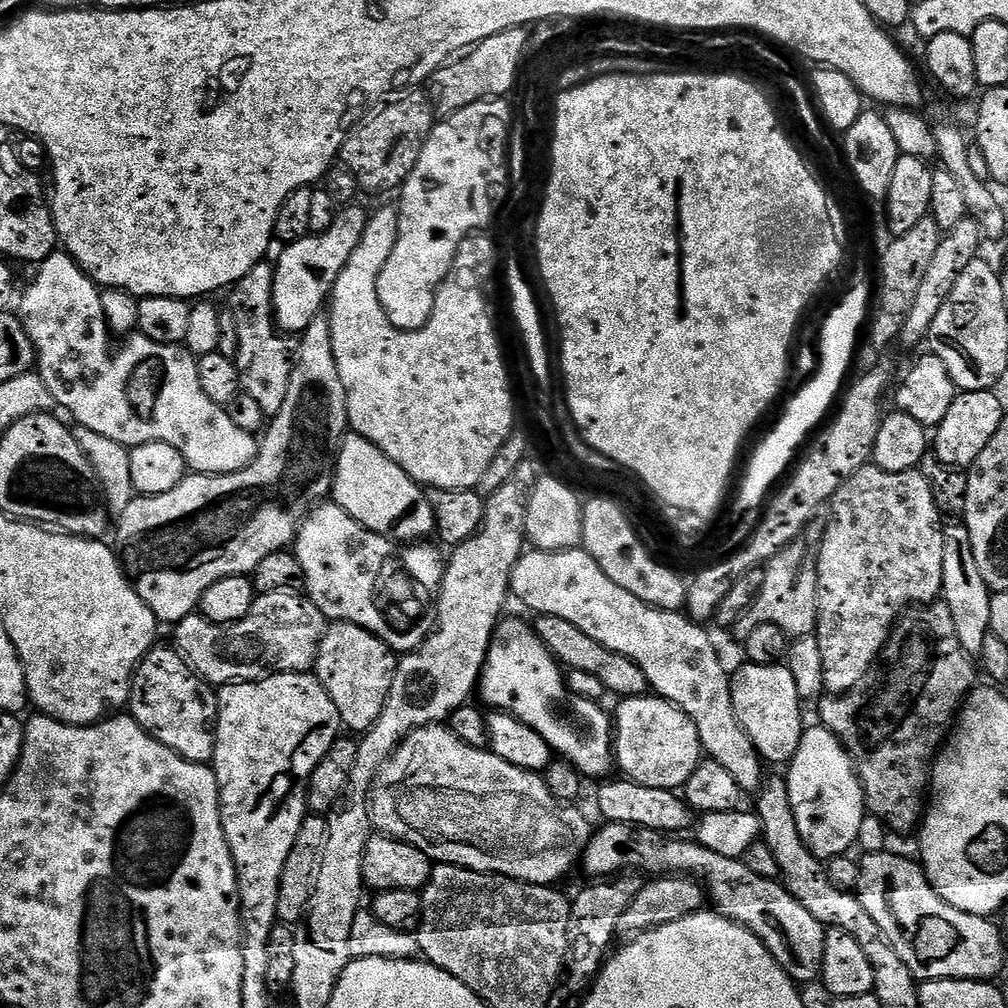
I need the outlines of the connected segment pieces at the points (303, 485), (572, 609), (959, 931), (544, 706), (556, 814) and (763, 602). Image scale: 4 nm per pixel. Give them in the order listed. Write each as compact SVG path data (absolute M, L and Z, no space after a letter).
M327 315L316 316L314 322L310 322L310 326L306 326L306 330L299 333L298 340L300 340L300 345L297 343L294 348L294 363L290 374L290 390L286 390L286 402L282 402L282 410L278 410L278 414L271 417L262 439L259 441L256 458L252 463L242 470L231 472L225 476L185 475L184 481L178 486L174 486L174 490L166 490L166 494L158 494L157 496L137 496L130 502L130 506L126 506L124 512L119 513L120 525L116 528L115 551L118 553L118 559L125 576L132 581L132 586L135 588L138 598L142 598L142 602L146 602L146 606L150 606L150 610L155 614L161 625L174 626L182 618L193 615L199 609L202 594L206 594L206 590L210 590L210 586L214 586L214 582L231 576L251 577L252 571L256 569L258 562L262 562L262 558L266 558L267 555L275 552L285 551L295 541L296 531L299 530L300 523L308 517L309 512L317 504L321 503L331 493L332 474L336 470L336 451L340 448L340 443L344 441L350 425L348 422L346 390L342 386L342 378L338 374L338 362L334 362L334 346L330 342L330 322Z
M583 547L567 548L564 552L525 551L512 568L510 592L532 614L566 618L566 622L570 622L570 626L576 626L582 634L586 634L586 638L598 642L606 650L634 661L641 668L642 674L646 674L651 691L678 706L692 719L707 759L718 762L718 766L725 768L734 778L734 782L738 782L741 793L759 793L766 779L765 765L734 714L729 673L724 673L724 664L720 661L711 638L700 629L703 627L697 621L680 612L664 612L660 608L651 608L646 602L634 598L630 590L622 590L618 582L610 582L610 578L602 574L602 566L598 566L598 562L594 562L594 558L590 558L590 554Z
M892 850L870 852L859 857L860 877L855 891L862 906L870 913L870 918L878 922L878 930L894 946L898 958L910 966L917 981L941 980L986 980L991 981L1004 968L1004 940L991 919L983 916L971 916L968 912L950 906L941 898L934 886L924 875L923 867L915 859L907 860L904 856L895 856Z
M505 619L496 629L484 668L480 671L478 696L489 704L489 709L509 712L514 718L526 722L530 730L538 730L553 753L571 762L581 777L604 778L611 773L608 771L613 771L613 717L597 701L582 698L569 689L561 665L536 637L535 631L522 621Z
M428 724L424 728L411 732L399 748L393 752L391 758L380 767L376 781L372 783L370 815L373 829L377 833L392 836L395 840L401 840L418 850L422 850L422 854L426 854L434 862L457 864L459 868L469 868L475 872L491 872L498 876L509 876L511 880L522 880L525 884L542 884L545 886L555 885L557 883L555 880L562 879L575 864L577 867L582 856L582 850L588 847L588 842L592 839L594 831L593 825L590 826L584 821L583 814L576 809L576 806L568 802L561 803L561 801L555 800L543 779L537 773L527 772L518 766L510 766L510 762L498 758L490 750L466 746L466 742L457 738L451 728L440 724Z
M807 539L795 540L789 548L780 551L764 568L764 581L756 601L747 614L734 625L735 631L746 634L754 626L778 626L790 638L811 636L816 631L818 618L818 566L817 549L807 544Z

